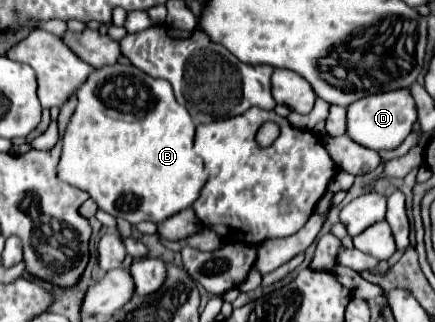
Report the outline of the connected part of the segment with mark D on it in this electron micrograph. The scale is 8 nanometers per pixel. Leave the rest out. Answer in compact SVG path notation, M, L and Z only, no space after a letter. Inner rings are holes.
M409 88L371 94L367 98L353 102L347 108L347 134L355 142L371 150L395 150L411 134L415 122L417 122L417 106Z

